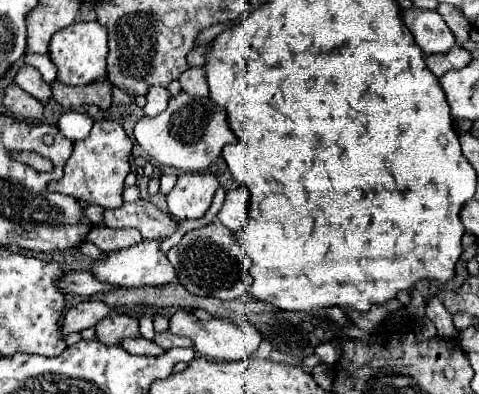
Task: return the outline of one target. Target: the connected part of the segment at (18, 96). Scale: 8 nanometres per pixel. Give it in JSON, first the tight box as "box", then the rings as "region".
{"box":[4,84,42,120],"region":[[[10,84],[4,96],[4,108],[12,116],[20,116],[24,120],[40,120],[42,118],[42,102],[38,102],[34,96],[24,92],[20,86]]]}

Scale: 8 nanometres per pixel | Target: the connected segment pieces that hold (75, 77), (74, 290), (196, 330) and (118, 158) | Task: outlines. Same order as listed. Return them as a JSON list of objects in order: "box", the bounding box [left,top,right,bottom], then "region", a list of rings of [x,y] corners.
[{"box":[50,22,108,86],"region":[[[74,22],[52,36],[50,58],[58,66],[58,80],[68,86],[92,84],[106,76],[108,34],[100,22]]]},{"box":[58,272,116,296],"region":[[[72,272],[68,276],[62,276],[58,280],[60,288],[68,294],[80,294],[80,296],[94,296],[100,292],[110,292],[116,290],[112,288],[112,284],[100,284],[100,280],[96,280],[96,276],[92,276],[92,272]]]},{"box":[170,312,262,360],"region":[[[176,312],[170,318],[170,332],[176,336],[188,336],[194,340],[194,348],[210,358],[210,360],[242,360],[248,358],[252,352],[258,350],[262,336],[260,332],[256,332],[254,326],[250,326],[250,330],[240,330],[240,326],[232,324],[230,320],[224,318],[210,318],[210,320],[198,320],[192,312]]]},{"box":[48,120,132,208],"region":[[[114,120],[94,122],[88,138],[74,142],[74,152],[66,162],[64,178],[48,184],[50,190],[60,194],[70,194],[84,204],[98,204],[102,208],[120,208],[124,204],[122,190],[124,178],[130,172],[130,152],[132,140],[126,136],[124,128]]]}]

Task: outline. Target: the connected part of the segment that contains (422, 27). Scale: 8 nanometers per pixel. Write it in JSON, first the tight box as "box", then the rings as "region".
{"box":[402,8,456,52],"region":[[[408,8],[402,10],[402,18],[424,52],[446,52],[456,44],[454,34],[436,10]]]}

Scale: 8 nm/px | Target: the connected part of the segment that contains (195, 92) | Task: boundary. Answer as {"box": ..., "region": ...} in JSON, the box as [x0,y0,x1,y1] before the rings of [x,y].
{"box":[180,68,208,96],"region":[[[188,68],[180,76],[182,90],[186,90],[192,96],[208,96],[208,84],[204,82],[204,68]]]}

